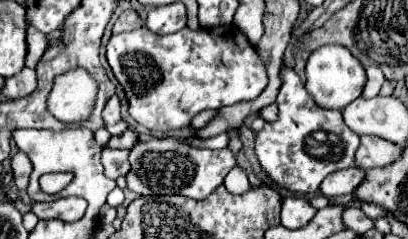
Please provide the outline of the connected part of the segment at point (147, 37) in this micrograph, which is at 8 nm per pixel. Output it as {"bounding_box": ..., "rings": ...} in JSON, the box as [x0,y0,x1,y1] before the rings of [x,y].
{"bounding_box":[107,24,269,132],"rings":[[[233,24],[199,30],[185,26],[169,36],[151,34],[145,26],[113,34],[107,42],[107,62],[125,90],[131,118],[149,132],[189,128],[199,112],[255,100],[269,82],[255,46]]]}

